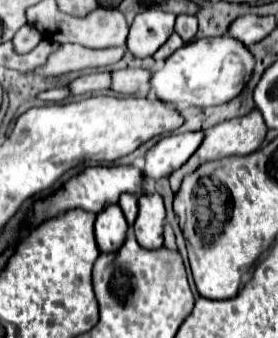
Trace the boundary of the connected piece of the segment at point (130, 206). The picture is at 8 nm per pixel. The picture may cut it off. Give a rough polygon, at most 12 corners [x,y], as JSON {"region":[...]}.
{"region":[[121,194],[119,206],[127,224],[137,218],[137,196]]}

